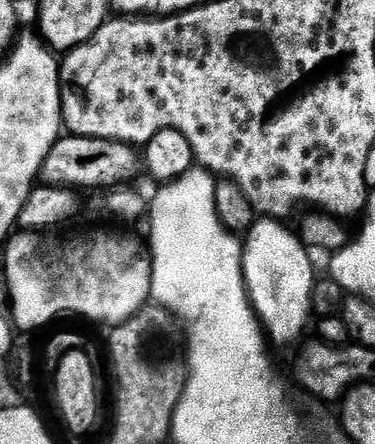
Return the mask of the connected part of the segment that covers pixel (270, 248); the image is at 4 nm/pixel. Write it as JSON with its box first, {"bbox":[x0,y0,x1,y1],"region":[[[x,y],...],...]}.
{"bbox":[242,216,316,342],"region":[[[259,216],[245,234],[242,274],[246,280],[246,291],[271,342],[297,342],[312,318],[316,276],[310,256],[311,250],[303,244],[299,234],[281,220]]]}

